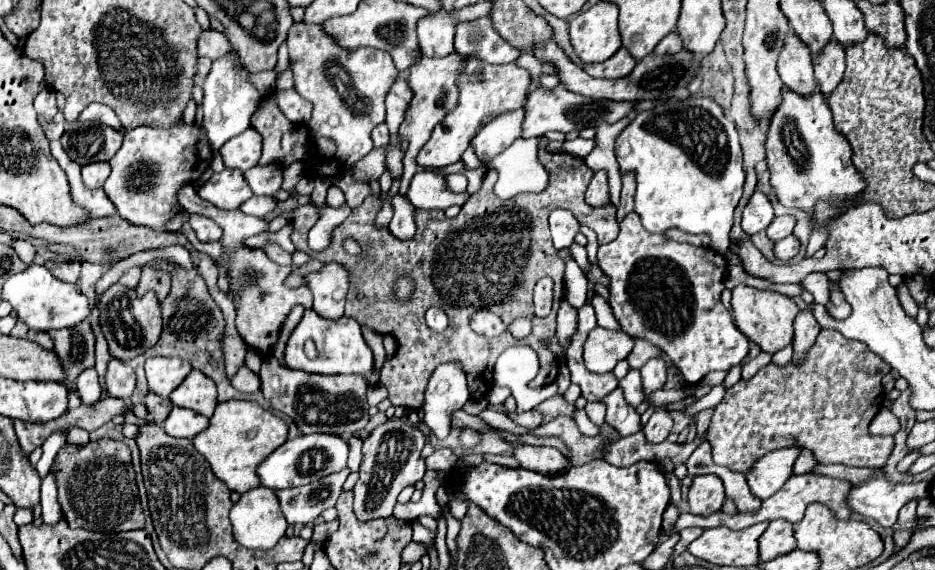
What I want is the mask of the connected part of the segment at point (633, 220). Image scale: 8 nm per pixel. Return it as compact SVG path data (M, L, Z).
M632 211L620 223L618 237L612 243L598 247L598 263L602 273L608 277L608 303L620 329L632 339L646 339L662 349L678 367L686 385L698 385L710 371L728 371L742 363L748 355L748 339L736 331L730 311L720 301L724 291L726 259L716 251L688 243L676 243L666 235L648 233L640 223L638 213Z

